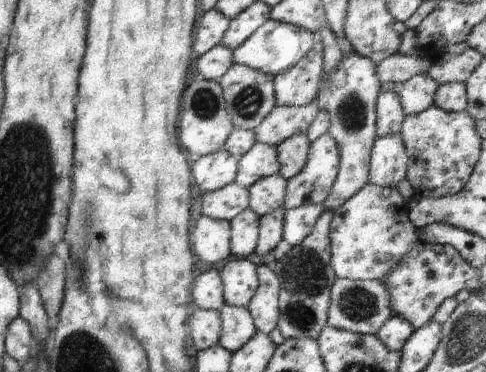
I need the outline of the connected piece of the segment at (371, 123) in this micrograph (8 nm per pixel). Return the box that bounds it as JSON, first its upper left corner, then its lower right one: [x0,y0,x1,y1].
[315,52,380,211]

